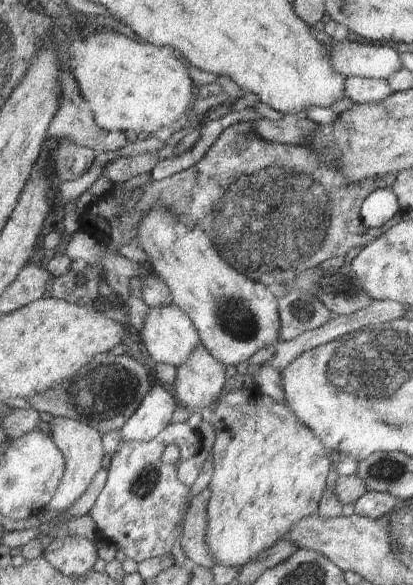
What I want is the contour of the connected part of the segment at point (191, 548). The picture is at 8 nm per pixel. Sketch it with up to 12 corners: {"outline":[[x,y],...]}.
{"outline":[[209,486],[191,501],[180,547],[189,564],[218,565],[208,537]]}

